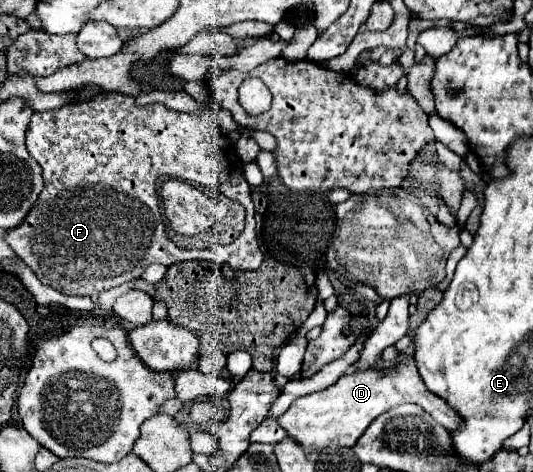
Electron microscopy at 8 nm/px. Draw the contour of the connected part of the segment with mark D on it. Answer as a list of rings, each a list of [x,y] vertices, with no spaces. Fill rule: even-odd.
[[[403,355],[391,367],[371,367],[369,371],[355,371],[343,375],[335,385],[297,399],[283,415],[279,415],[279,425],[287,431],[289,437],[293,437],[303,447],[353,447],[377,415],[401,403],[421,405],[433,419],[437,419],[437,423],[441,423],[451,433],[459,431],[465,425],[465,419],[461,419],[457,411],[449,407],[449,403],[445,403],[441,397],[433,395],[425,387],[417,371],[417,363],[413,361],[413,355]]]

